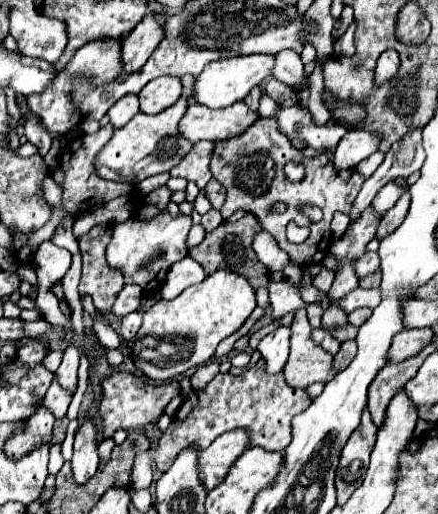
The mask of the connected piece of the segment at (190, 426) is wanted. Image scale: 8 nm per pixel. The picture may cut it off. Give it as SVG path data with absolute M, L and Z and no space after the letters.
M264 360L250 366L240 376L220 372L204 390L194 390L178 408L174 422L164 430L158 442L154 462L158 470L166 472L180 454L180 450L188 444L196 442L198 448L204 450L220 434L236 428L248 430L250 446L262 446L266 450L284 450L292 442L292 418L304 412L310 404L312 398L308 396L308 392L304 388L292 388L286 382L284 372L268 376Z

